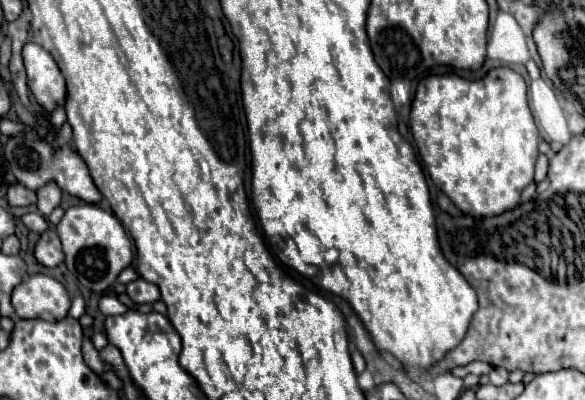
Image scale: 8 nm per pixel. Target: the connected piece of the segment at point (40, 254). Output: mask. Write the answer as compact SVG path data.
M49 228L41 234L35 246L35 258L43 266L59 266L63 262L63 250L61 250L61 242L55 228Z

